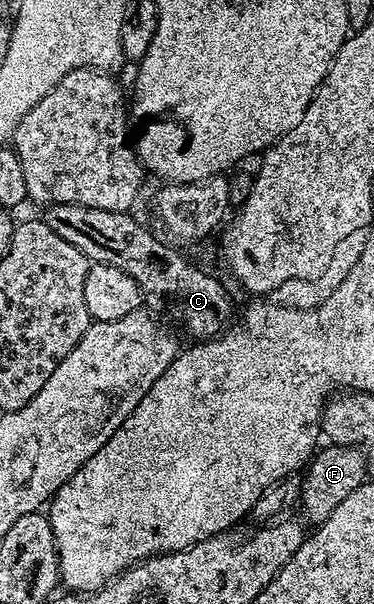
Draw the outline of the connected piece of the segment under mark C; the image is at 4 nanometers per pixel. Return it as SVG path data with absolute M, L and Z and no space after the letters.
M47 205L44 213L46 213L44 214L46 225L52 227L52 231L56 231L56 235L60 235L60 239L72 243L72 247L79 249L92 263L120 267L120 271L124 271L124 275L132 275L132 279L136 279L136 283L142 288L145 308L159 318L167 317L168 320L175 321L188 336L194 337L190 339L216 337L231 320L230 297L226 294L225 287L216 278L206 277L205 271L200 266L193 265L186 257L181 257L173 249L173 247L175 248L173 244L167 243L161 236L159 236L160 238L153 237L133 217L135 215L133 212L100 211L96 207L80 207L79 205Z

